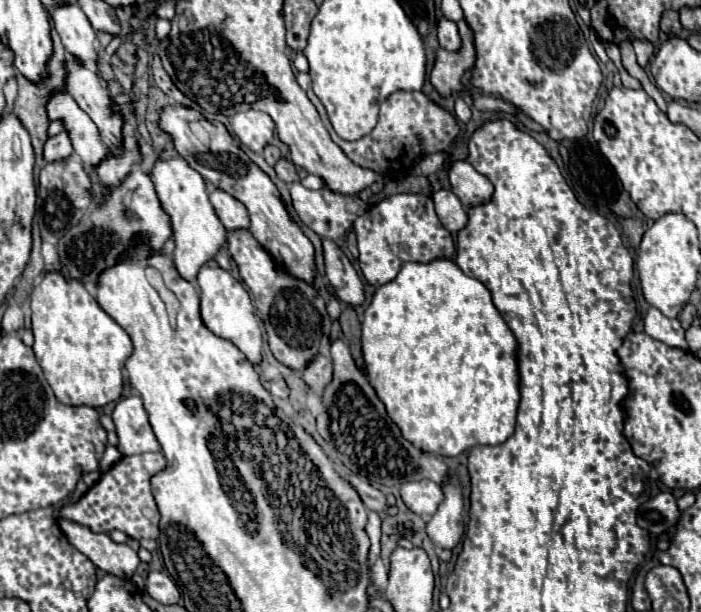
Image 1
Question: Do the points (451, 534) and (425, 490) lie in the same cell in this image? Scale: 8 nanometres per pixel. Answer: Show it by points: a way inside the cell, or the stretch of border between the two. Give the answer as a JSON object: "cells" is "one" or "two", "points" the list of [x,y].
{"cells":"two","points":[[428,518],[431,517],[438,510],[440,503],[442,503],[442,501],[444,500],[444,492],[441,484]]}

